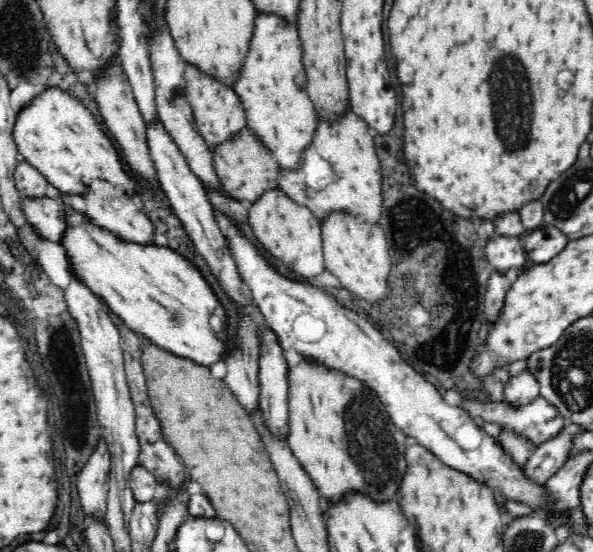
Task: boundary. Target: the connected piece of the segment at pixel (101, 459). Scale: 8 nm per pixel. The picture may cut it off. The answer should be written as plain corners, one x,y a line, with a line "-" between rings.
104,438
99,443
78,477
78,495
86,517
106,520
109,489
110,454

